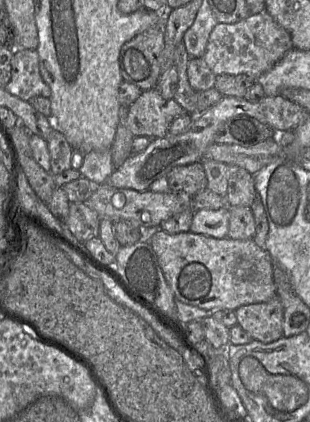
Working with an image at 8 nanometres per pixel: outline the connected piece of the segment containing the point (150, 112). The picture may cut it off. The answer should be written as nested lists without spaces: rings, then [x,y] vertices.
[[[148,89],[127,107],[126,127],[134,136],[164,137],[174,119],[185,114],[174,98],[165,99],[159,89]]]

